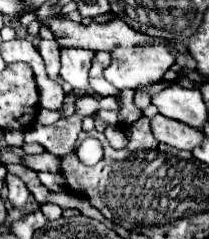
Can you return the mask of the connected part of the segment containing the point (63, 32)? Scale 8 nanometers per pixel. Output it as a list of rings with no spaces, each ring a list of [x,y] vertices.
[[[57,18],[41,20],[41,24],[47,24],[53,30],[59,46],[63,48],[87,48],[93,52],[97,50],[111,52],[115,46],[131,48],[131,46],[145,46],[157,42],[157,38],[149,38],[147,34],[137,34],[131,26],[127,26],[119,18],[107,24],[87,24],[87,26]]]

